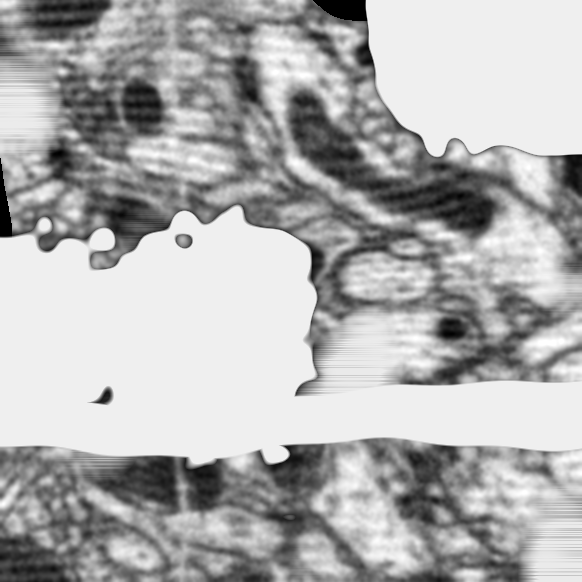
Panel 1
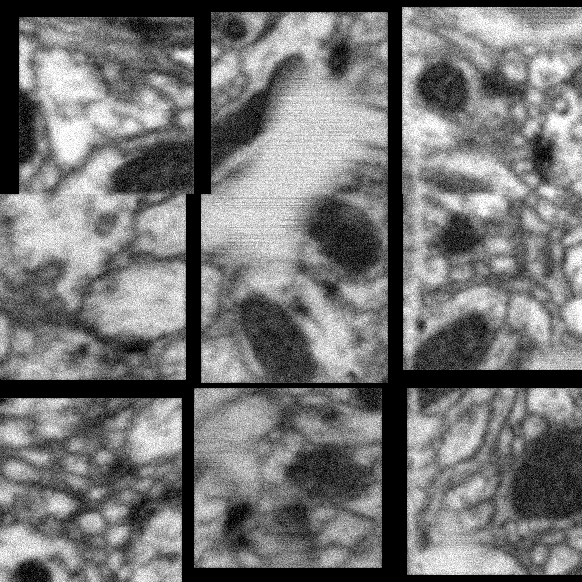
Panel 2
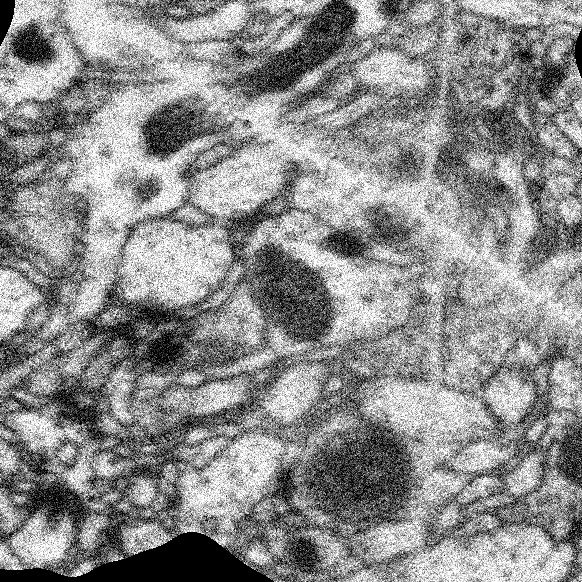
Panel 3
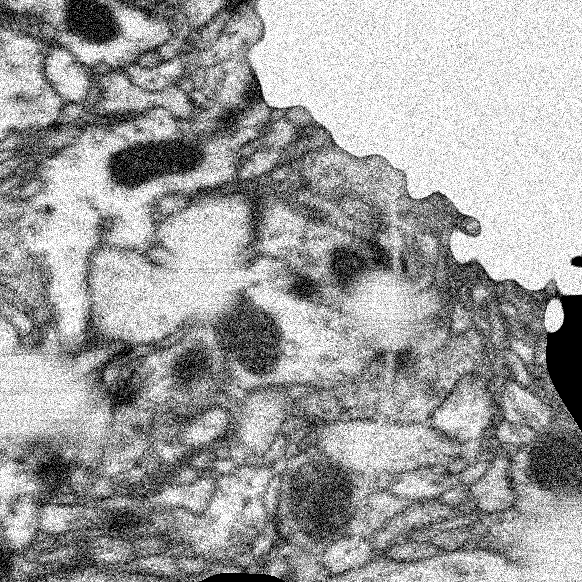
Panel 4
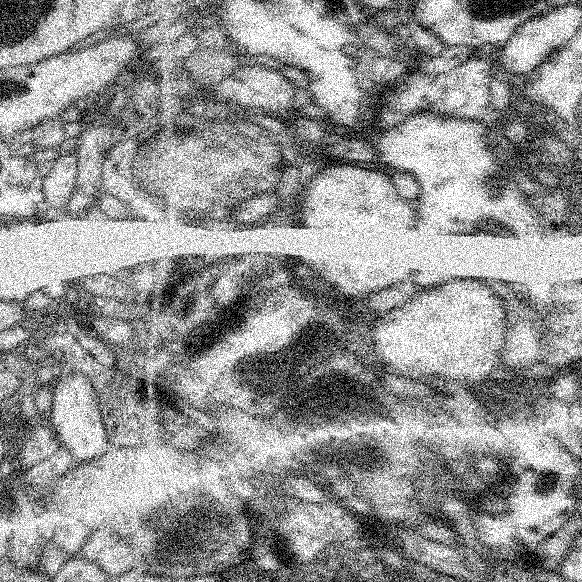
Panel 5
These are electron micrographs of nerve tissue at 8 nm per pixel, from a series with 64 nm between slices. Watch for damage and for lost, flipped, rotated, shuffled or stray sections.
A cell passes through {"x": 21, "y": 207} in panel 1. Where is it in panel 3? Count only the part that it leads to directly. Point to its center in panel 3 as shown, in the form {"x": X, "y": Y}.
{"x": 550, "y": 137}

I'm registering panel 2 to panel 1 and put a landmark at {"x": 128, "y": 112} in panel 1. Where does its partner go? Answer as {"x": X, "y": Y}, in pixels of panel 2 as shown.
{"x": 461, "y": 94}

